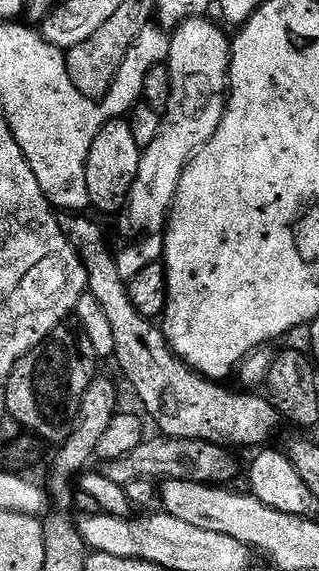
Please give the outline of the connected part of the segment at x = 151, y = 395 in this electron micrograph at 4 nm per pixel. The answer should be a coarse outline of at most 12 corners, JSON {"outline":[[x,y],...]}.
{"outline":[[58,225],[88,270],[127,382],[164,436],[265,445],[265,395],[183,364],[132,306],[101,226]]}

